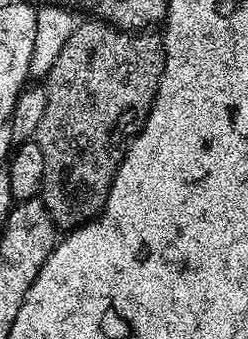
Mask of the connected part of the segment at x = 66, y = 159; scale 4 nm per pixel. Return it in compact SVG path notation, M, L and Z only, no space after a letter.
M90 21L91 23L80 22L71 36L62 40L58 44L59 52L55 55L55 60L51 63L51 68L47 71L47 81L45 88L47 96L45 97L45 111L42 114L40 124L34 135L33 142L41 149L41 154L45 157L45 177L43 178L43 189L41 198L45 209L49 213L52 222L59 229L74 229L98 216L102 211L107 194L111 188L111 183L115 180L115 174L119 168L125 154L125 144L132 137L139 134L139 128L143 126L144 119L151 112L151 106L155 100L155 94L159 88L159 82L163 76L163 41L155 33L128 33L120 31L117 27L112 27L102 21Z

